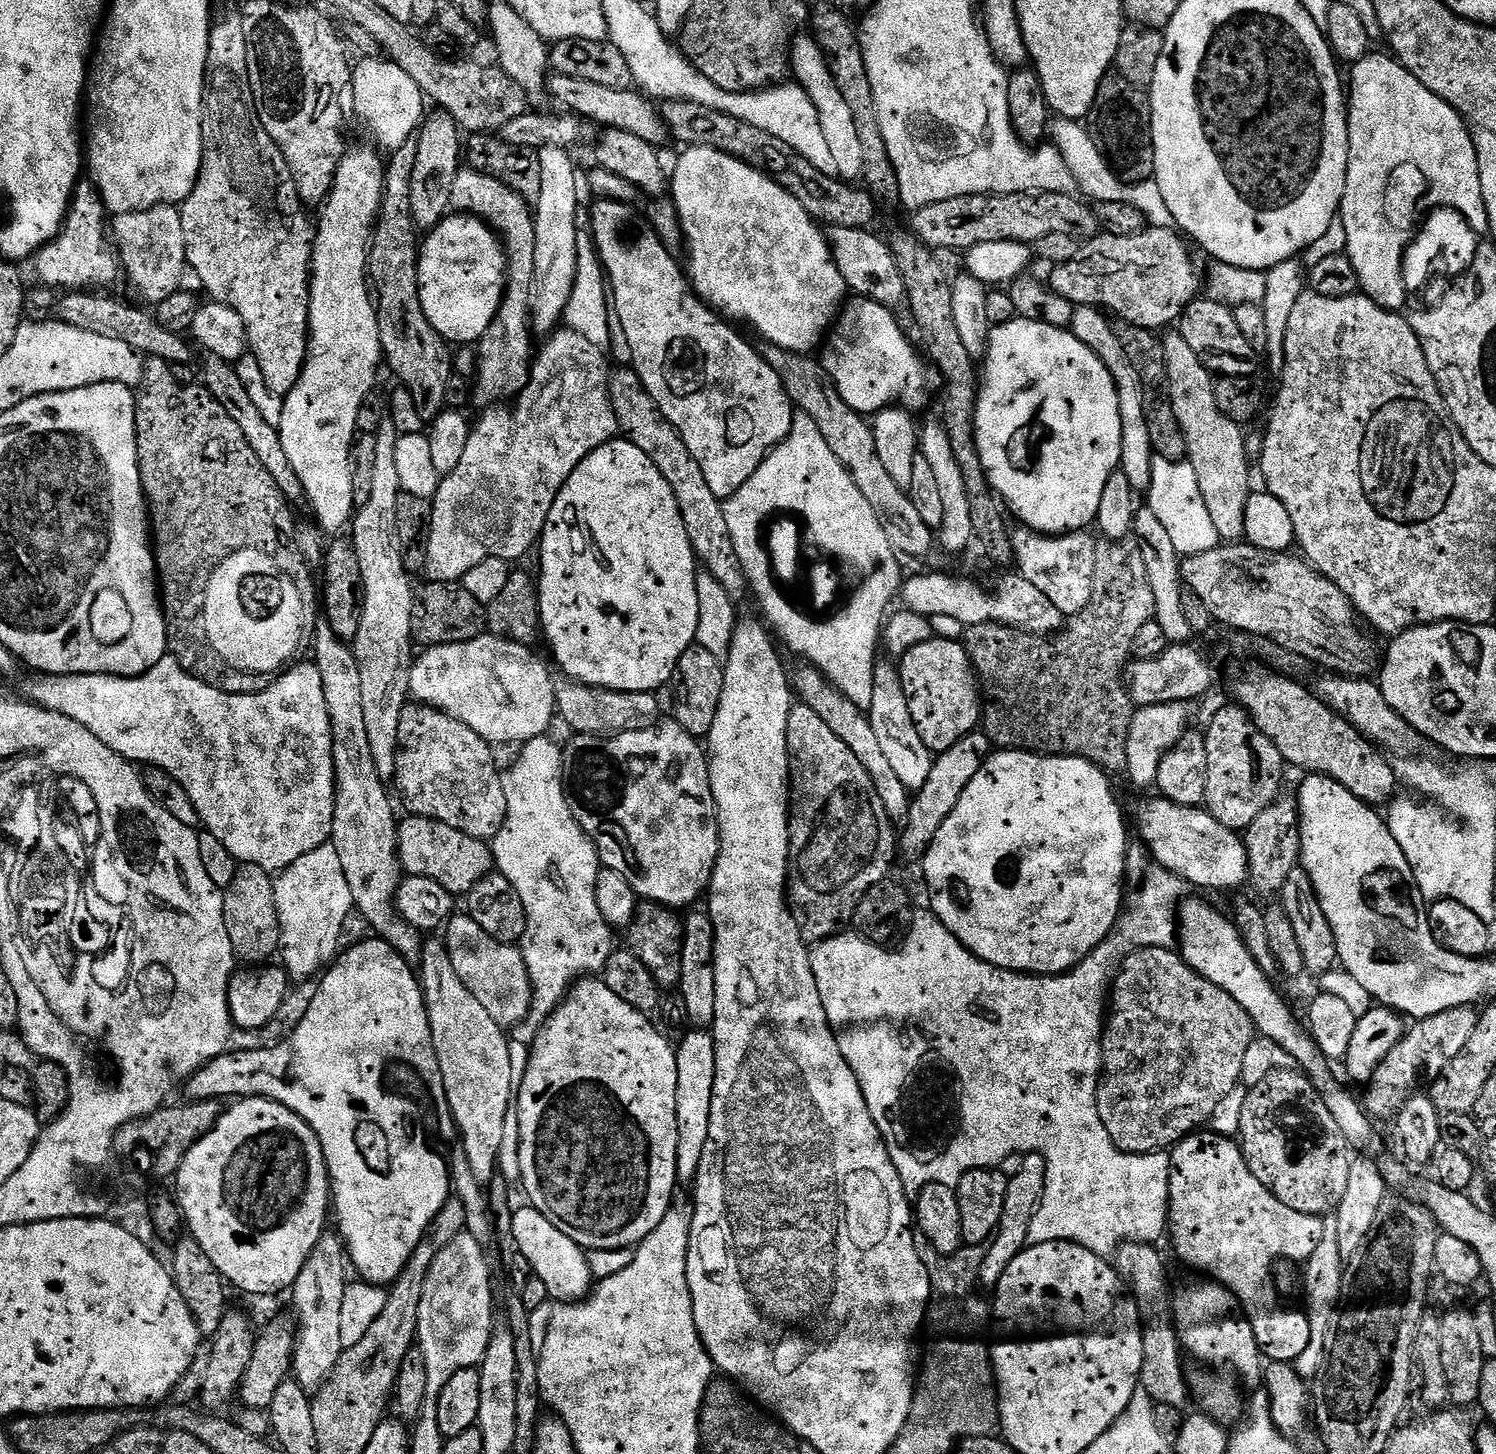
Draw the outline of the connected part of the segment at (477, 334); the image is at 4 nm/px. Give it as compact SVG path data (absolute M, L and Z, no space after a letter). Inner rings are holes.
M449 214L423 237L419 245L418 286L422 310L442 339L452 346L472 346L479 342L490 330L494 314L504 300L504 285L508 282L508 258L504 254L504 245L499 236L476 216L467 214Z

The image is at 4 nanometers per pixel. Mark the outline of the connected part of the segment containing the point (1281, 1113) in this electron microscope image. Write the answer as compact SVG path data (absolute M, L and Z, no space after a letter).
M1287 1068L1274 1069L1262 1082L1251 1085L1247 1089L1248 1097L1240 1108L1240 1136L1238 1143L1244 1154L1248 1169L1276 1195L1281 1205L1290 1210L1298 1210L1307 1216L1323 1217L1324 1212L1331 1213L1337 1207L1346 1190L1348 1166L1350 1163L1350 1145L1342 1130L1338 1130L1338 1122L1334 1122L1334 1114L1326 1110L1326 1102L1307 1076L1299 1070Z

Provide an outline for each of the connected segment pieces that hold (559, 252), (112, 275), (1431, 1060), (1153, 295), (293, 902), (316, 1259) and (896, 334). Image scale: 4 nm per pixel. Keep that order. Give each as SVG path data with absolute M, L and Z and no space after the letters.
M562 148L539 149L542 166L542 194L534 205L534 286L532 326L537 333L551 334L561 327L566 302L578 274L578 225L576 225L576 168Z
M81 182L77 184L75 192L72 194L72 203L68 205L68 214L64 218L64 223L59 234L45 244L34 257L36 263L36 276L41 285L52 290L108 290L116 279L122 276L121 261L114 251L113 241L110 239L110 228L104 224L106 209L100 193L96 191L96 185L91 182Z
M1475 1007L1455 1008L1442 1014L1434 1014L1425 1020L1415 1021L1405 1036L1401 1035L1396 1045L1382 1058L1378 1070L1374 1070L1372 1079L1363 1089L1362 1107L1369 1117L1391 1121L1400 1113L1400 1107L1409 1095L1424 1079L1435 1082L1444 1073L1446 1066L1462 1054L1462 1046L1470 1042L1470 1034L1474 1034L1474 1026L1478 1022L1480 1012Z
M1148 226L1133 236L1097 234L1081 243L1068 264L1051 269L1050 286L1074 306L1101 309L1139 328L1164 330L1179 321L1186 305L1197 299L1196 291L1202 288L1201 273L1196 273L1187 247L1172 228Z
M329 842L318 846L318 850L310 850L310 854L302 854L298 862L273 879L272 885L280 923L278 956L284 959L282 967L293 981L315 977L321 969L331 965L341 951L340 935L348 915L354 912L350 882L346 882L338 850Z
M328 1230L314 1246L310 1258L306 1258L302 1274L298 1274L290 1289L292 1304L296 1307L294 1320L298 1325L292 1372L297 1383L309 1394L322 1387L345 1350L341 1341L341 1307L342 1296L350 1281L347 1271L344 1241L335 1231Z
M849 299L823 341L824 372L832 379L842 402L855 412L875 414L896 405L913 410L928 400L929 369L918 348L916 353L915 346L892 316L895 316L893 309L873 300Z

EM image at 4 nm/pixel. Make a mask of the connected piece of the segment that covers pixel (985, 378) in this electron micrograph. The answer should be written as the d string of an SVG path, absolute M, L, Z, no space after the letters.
M1019 318L995 325L988 333L988 352L982 361L982 379L976 393L976 445L989 486L1002 494L1005 509L1015 519L1017 516L1023 527L1042 532L1045 536L1065 536L1068 532L1085 531L1095 525L1098 506L1102 502L1102 490L1106 490L1106 482L1110 482L1110 478L1118 471L1122 458L1122 414L1118 410L1118 390L1110 370L1102 358L1098 358L1098 354L1094 354L1086 342L1078 342L1078 338L1068 328L1055 328L1046 326L1046 322L1030 322Z

